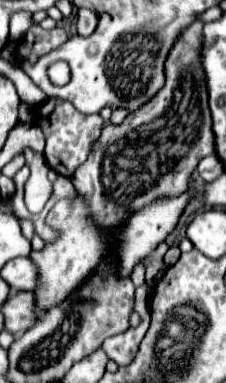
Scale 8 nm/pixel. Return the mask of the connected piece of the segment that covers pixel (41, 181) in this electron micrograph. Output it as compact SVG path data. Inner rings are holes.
M25 148L25 156L27 156L27 164L31 168L31 176L25 184L25 204L27 204L29 212L37 214L43 210L45 202L51 198L53 184L47 178L49 166L47 166L43 154L35 154L33 150Z

